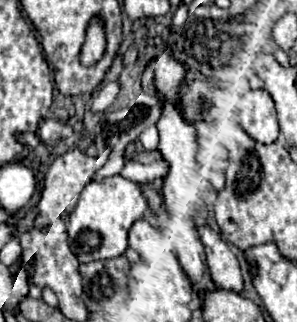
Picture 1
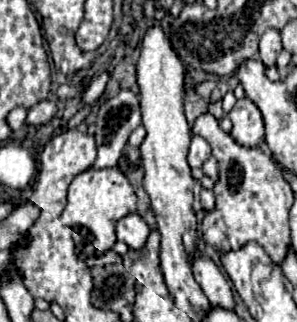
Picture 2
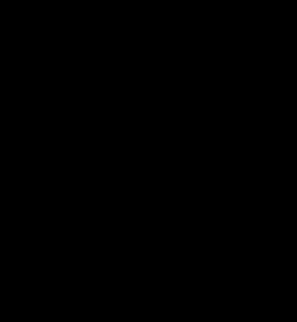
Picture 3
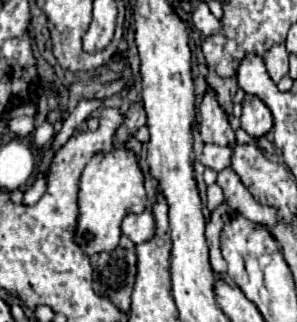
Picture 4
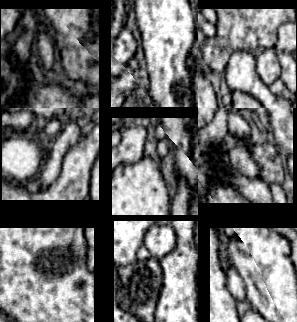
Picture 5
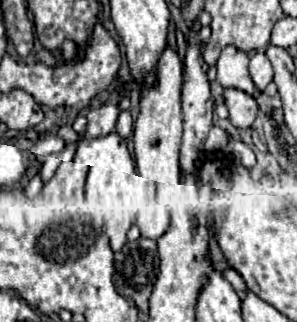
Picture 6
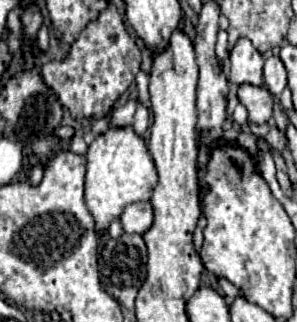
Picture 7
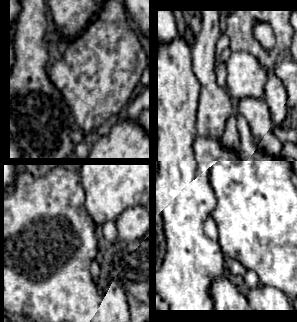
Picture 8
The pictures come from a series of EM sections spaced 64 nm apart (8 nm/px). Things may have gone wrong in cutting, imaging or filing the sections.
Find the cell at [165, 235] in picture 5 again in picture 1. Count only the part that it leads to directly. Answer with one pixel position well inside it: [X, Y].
[145, 239]

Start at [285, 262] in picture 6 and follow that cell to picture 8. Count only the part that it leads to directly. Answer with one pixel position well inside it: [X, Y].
[261, 222]

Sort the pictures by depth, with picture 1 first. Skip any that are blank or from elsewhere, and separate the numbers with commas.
1, 2, 4, 5, 6, 7, 8

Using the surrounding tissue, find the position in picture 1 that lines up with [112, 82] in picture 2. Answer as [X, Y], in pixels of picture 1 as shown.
[111, 100]

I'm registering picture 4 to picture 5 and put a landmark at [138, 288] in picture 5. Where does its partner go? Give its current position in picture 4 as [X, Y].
[116, 273]

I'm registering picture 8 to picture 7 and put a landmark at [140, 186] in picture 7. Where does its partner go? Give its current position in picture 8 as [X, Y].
[137, 197]

